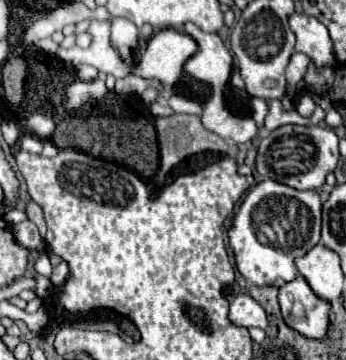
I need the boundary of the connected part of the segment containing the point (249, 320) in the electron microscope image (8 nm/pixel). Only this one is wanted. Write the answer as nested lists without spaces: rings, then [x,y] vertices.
[[[240,293],[230,303],[230,321],[240,327],[260,327],[266,329],[266,311],[264,307],[254,301],[248,293]]]

